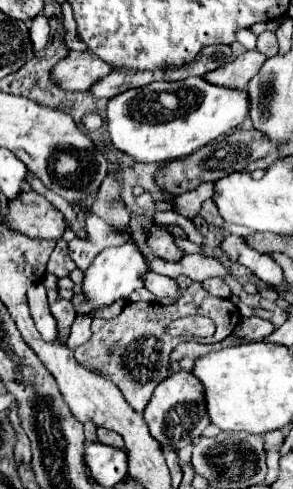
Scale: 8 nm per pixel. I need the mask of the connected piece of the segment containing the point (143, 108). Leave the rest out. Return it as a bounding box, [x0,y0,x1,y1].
[108,78,250,162]

